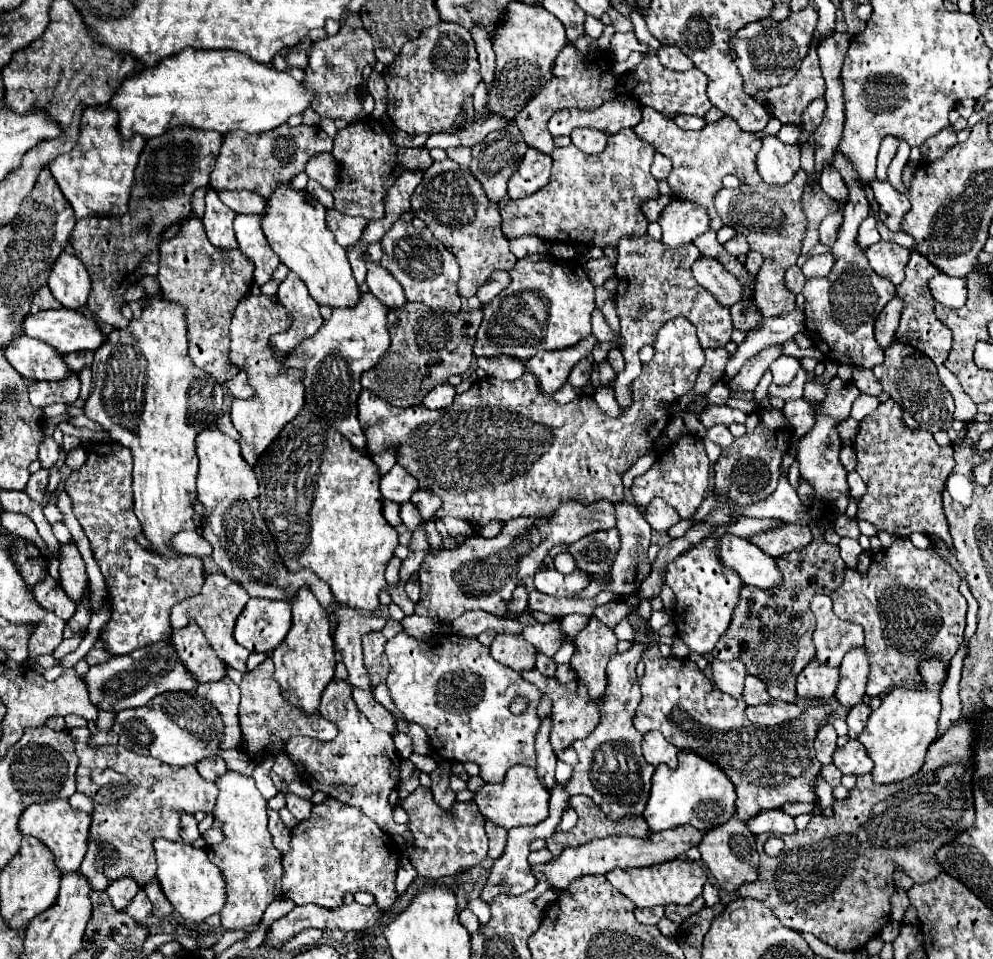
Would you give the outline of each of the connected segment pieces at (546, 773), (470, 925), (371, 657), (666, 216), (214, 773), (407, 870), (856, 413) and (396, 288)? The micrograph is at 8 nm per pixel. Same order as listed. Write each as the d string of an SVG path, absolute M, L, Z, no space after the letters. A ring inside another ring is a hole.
M546 717L538 729L538 735L536 735L536 755L538 755L536 771L538 771L538 779L542 781L542 785L546 785L546 789L552 791L552 787L556 785L556 779L554 779L556 755L550 747L548 735L550 735L550 719Z
M462 909L460 913L460 923L468 929L468 933L472 935L472 933L476 933L478 931L478 927L480 927L480 923L478 923L478 919L476 919L476 915L470 911L470 909Z
M372 631L370 635L362 637L362 649L364 649L364 665L370 673L370 679L374 685L378 685L388 675L388 659L384 655L384 643L386 637L380 631Z
M674 199L658 217L658 223L662 227L662 243L666 247L680 247L686 243L692 243L698 235L706 233L708 227L708 213L704 207Z
M212 755L212 757L202 759L202 761L196 765L196 769L198 769L198 773L200 773L206 781L216 781L218 777L222 777L222 775L228 771L224 759L218 757L218 755Z
M402 857L400 859L400 865L398 865L398 877L396 877L396 893L398 895L402 895L406 889L408 889L408 885L416 879L416 869L414 869L414 865L406 859L406 857Z
M860 395L856 401L854 401L854 405L852 405L852 417L854 419L864 419L868 413L872 413L876 407L878 407L878 397L870 397L870 395Z
M366 257L366 265L368 265L366 285L370 287L370 293L374 293L388 307L388 311L404 307L408 299L402 287L392 279L392 275L382 265L374 265L368 257Z

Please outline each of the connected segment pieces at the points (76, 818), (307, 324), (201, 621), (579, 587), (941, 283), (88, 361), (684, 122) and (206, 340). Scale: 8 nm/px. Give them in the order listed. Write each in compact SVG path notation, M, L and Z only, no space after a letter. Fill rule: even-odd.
M54 799L42 805L30 805L22 817L18 827L22 829L24 837L36 837L42 841L54 855L54 863L60 869L60 873L74 873L80 869L80 863L86 855L86 839L88 839L88 827L90 827L90 813L74 811L68 801L64 799Z
M292 271L280 283L277 296L288 309L292 325L288 331L270 337L270 349L274 353L290 355L298 343L302 343L302 339L318 333L318 327L322 327L324 319L320 315L320 305L310 297L306 283L302 283L302 279L298 279L298 275Z
M222 573L206 575L206 581L204 581L200 595L184 599L182 603L178 603L172 609L172 627L180 629L188 621L194 621L202 629L202 633L206 635L210 645L214 647L214 653L224 663L246 673L248 651L246 651L246 647L238 647L238 643L234 641L234 623L236 623L236 619L238 619L238 615L244 609L248 599L250 599L250 595L246 595L246 591L242 591L242 587L238 587L238 583L232 583L232 579L226 579L226 575L222 575Z
M544 569L534 575L534 587L540 593L556 595L556 597L576 597L582 593L592 581L592 575L586 575L586 571L574 571L570 575L562 575L556 569Z
M938 273L928 283L934 299L942 303L944 307L958 309L966 303L966 279L962 277L950 277L944 273Z
M74 351L70 355L64 355L62 359L66 359L68 367L74 367L74 371L80 371L82 367L92 365L92 357L94 357L92 351Z
M676 115L674 117L674 123L680 127L680 129L692 129L692 131L698 131L702 129L706 123L702 117L694 117L694 115Z
M190 217L182 223L180 233L174 239L160 245L158 281L162 297L184 307L192 363L210 373L218 383L232 379L238 369L232 369L228 365L228 327L234 307L246 297L252 287L254 263L238 249L222 251L214 247L206 237L202 221L198 217Z

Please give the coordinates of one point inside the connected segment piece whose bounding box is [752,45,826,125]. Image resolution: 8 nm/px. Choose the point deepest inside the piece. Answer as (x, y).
(788, 102)

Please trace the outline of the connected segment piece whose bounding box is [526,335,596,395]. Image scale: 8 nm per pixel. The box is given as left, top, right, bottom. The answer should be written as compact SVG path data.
M590 335L588 339L582 339L578 347L566 351L542 351L526 361L526 371L538 379L538 387L544 395L552 395L566 383L570 369L584 359L594 345L596 339Z

